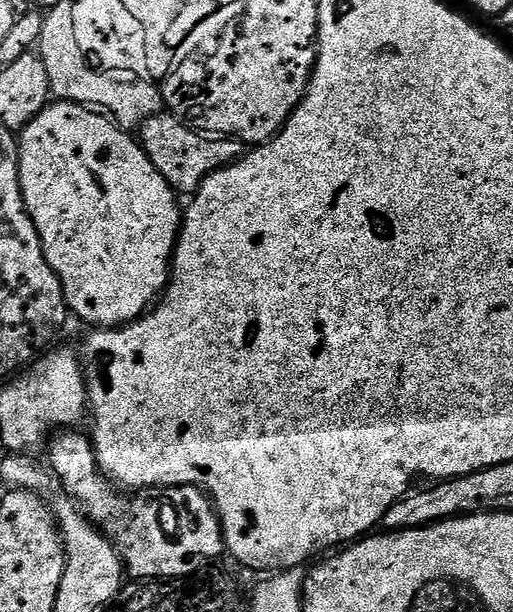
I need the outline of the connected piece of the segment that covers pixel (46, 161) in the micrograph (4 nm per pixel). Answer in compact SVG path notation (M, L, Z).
M67 100L48 103L47 107L33 118L18 133L19 142L19 177L21 178L21 190L23 201L27 207L27 213L31 215L31 221L35 224L37 234L41 238L41 246L49 266L57 274L57 278L63 287L63 297L67 303L72 317L80 316L87 324L95 324L96 329L117 328L124 324L132 324L139 319L158 301L163 295L163 290L171 279L171 265L175 255L175 241L179 239L181 227L181 204L177 199L177 193L171 187L171 183L161 175L157 166L149 162L143 145L130 131L124 130L108 118L104 113L87 107L85 104L70 104Z

